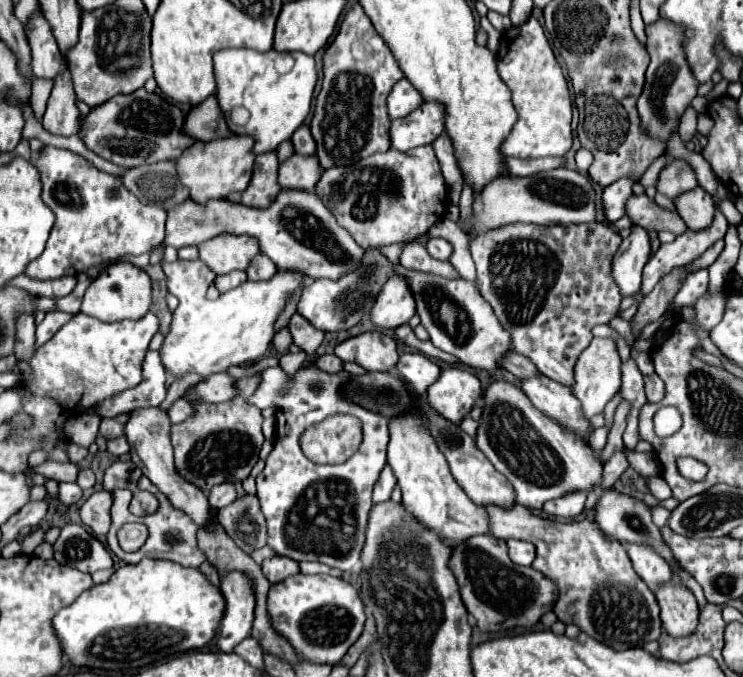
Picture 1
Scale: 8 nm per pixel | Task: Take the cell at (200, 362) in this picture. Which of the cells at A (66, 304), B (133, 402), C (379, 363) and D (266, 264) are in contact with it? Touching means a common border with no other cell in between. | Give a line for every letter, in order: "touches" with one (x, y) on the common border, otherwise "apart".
A: apart
B: touches (161, 362)
C: apart
D: touches (263, 280)

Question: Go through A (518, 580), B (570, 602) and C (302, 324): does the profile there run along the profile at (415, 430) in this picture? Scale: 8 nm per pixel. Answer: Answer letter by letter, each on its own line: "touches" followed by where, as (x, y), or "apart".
A: touches (468, 537)
B: touches (487, 519)
C: apart

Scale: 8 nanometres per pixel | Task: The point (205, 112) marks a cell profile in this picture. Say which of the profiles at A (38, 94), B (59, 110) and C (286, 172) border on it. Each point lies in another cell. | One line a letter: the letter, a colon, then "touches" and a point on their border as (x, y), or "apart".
A: apart
B: apart
C: apart

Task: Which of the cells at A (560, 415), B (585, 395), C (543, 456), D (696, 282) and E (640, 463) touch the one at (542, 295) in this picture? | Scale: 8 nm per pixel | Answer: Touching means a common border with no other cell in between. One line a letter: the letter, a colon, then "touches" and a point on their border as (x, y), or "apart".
A: touches (554, 379)
B: touches (577, 360)
C: apart
D: apart
E: apart

